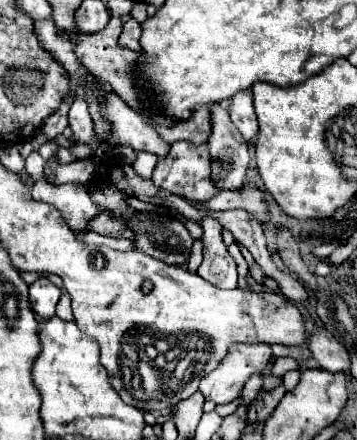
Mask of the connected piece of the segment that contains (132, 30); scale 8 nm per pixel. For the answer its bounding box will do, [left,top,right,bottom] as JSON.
[121,20,141,52]

